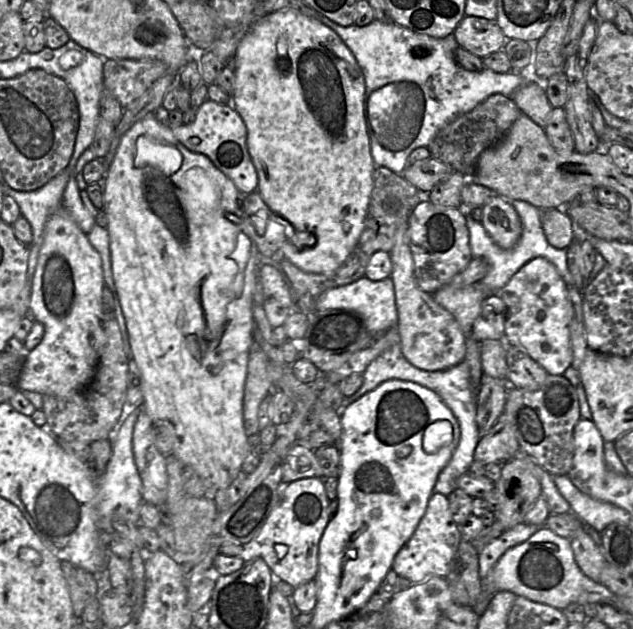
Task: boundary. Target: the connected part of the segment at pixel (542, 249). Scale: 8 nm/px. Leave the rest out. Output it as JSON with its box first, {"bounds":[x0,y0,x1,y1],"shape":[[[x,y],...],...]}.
{"bounds":[466,199,573,294],"shape":[[[505,199],[515,208],[522,223],[522,233],[517,244],[510,249],[499,247],[486,232],[481,222],[474,220],[469,213],[466,214],[466,225],[469,231],[469,242],[472,257],[484,257],[489,264],[487,275],[480,281],[485,289],[494,294],[503,288],[510,278],[528,261],[536,257],[544,257],[557,269],[566,285],[573,286],[573,279],[567,267],[566,249],[557,249],[551,246],[544,234],[541,210],[528,202]]]}

